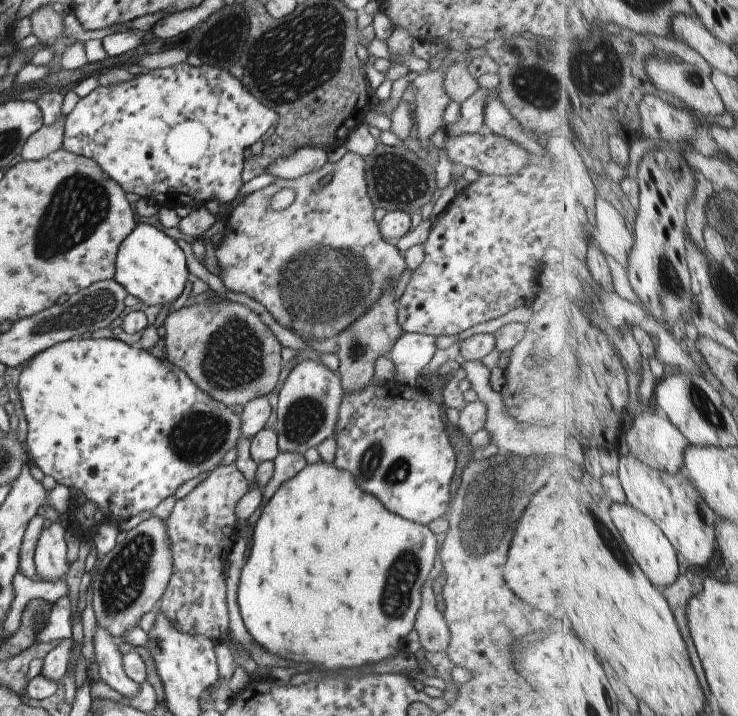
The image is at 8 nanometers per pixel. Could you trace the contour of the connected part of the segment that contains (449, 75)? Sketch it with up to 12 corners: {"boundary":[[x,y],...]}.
{"boundary":[[464,56],[445,72],[450,101],[461,104],[476,92],[477,79]]}

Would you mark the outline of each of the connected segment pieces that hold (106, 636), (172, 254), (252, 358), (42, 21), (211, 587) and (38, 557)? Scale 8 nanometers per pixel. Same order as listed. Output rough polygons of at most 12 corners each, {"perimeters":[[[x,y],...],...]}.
{"perimeters":[[[98,626],[94,640],[99,677],[123,697],[140,685],[123,671],[126,648]],[[138,223],[113,279],[146,306],[182,296],[189,273],[173,238]],[[250,308],[170,313],[167,360],[215,401],[278,384],[282,345]],[[52,4],[30,14],[33,34],[56,54],[51,72],[59,72],[61,54],[77,41],[62,39],[63,18]],[[234,463],[165,520],[157,608],[181,633],[232,638],[224,567],[249,490]],[[61,521],[43,528],[33,561],[37,576],[65,579],[66,529]]]}

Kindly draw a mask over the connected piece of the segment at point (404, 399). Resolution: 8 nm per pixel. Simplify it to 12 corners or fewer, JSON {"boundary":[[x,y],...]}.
{"boundary":[[423,391],[344,393],[334,466],[409,521],[449,508],[456,456]]}

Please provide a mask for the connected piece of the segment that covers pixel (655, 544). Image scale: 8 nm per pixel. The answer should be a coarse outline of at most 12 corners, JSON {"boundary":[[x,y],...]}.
{"boundary":[[633,504],[611,516],[662,592],[682,576],[678,549]]}

